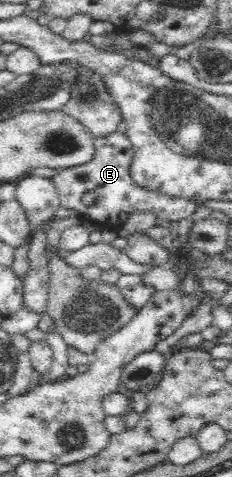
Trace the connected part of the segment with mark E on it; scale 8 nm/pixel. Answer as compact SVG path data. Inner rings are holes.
M115 132L103 137L94 138L92 158L84 164L75 167L58 169L51 177L51 182L57 188L60 206L71 209L79 214L79 218L93 221L100 229L109 229L114 232L125 225L134 211L151 212L159 223L180 222L182 219L191 219L198 209L195 204L182 198L169 198L157 192L149 192L137 188L130 176L130 165L134 149L126 134ZM93 191L98 199L93 206L87 206L82 201L84 192Z

